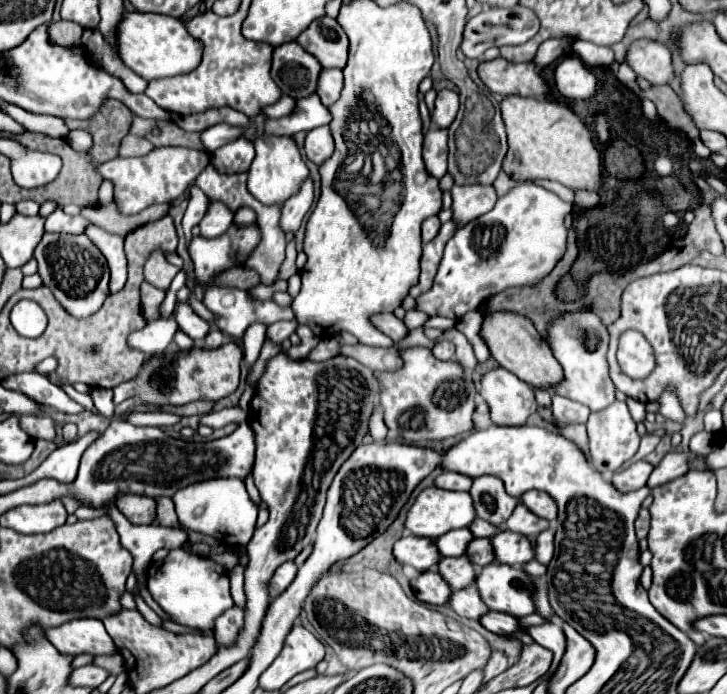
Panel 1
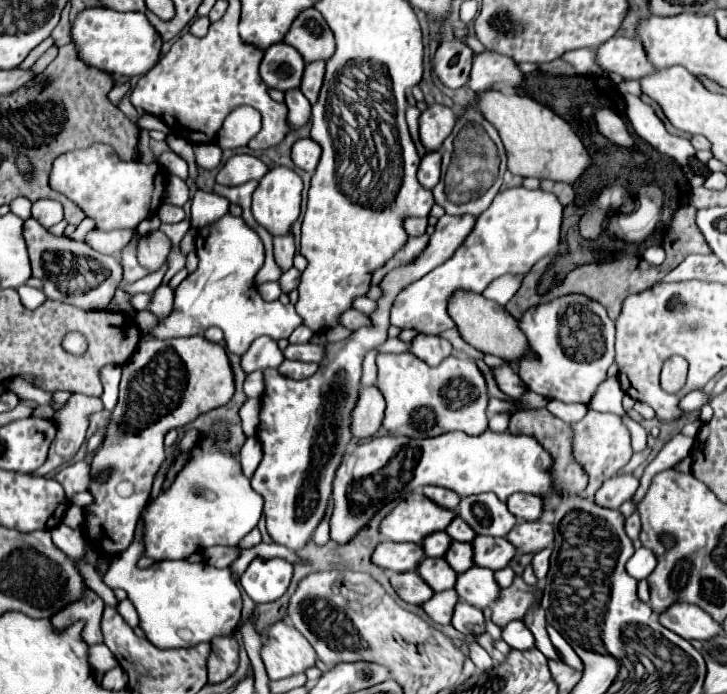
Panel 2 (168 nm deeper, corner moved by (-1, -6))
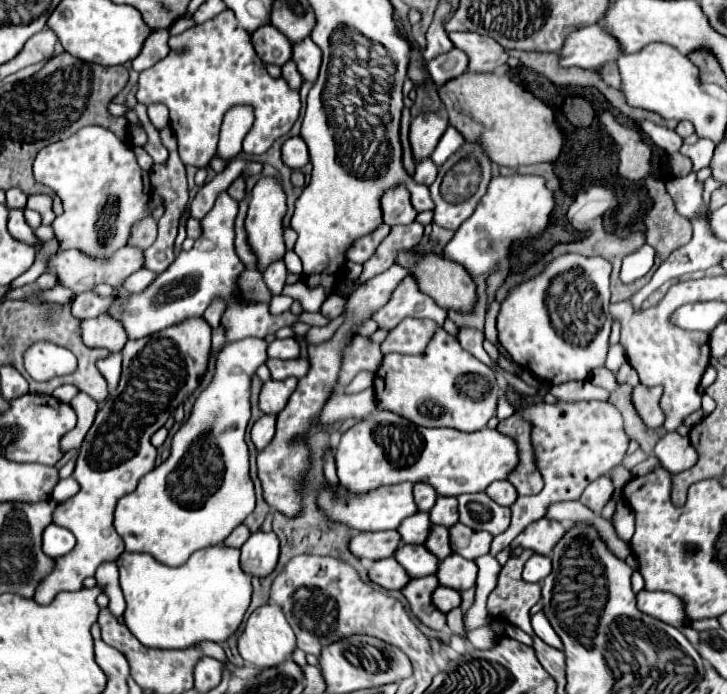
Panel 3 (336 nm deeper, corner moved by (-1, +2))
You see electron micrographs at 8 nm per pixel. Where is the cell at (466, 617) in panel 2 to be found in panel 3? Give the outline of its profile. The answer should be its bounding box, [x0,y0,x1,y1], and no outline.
[431,586,461,614]

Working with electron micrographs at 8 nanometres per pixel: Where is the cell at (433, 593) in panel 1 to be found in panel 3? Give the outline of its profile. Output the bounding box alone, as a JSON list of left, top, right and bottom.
[367,558,409,590]

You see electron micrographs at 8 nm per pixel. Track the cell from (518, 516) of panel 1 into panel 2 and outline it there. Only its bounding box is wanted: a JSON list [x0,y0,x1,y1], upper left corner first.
[507,520,553,554]

